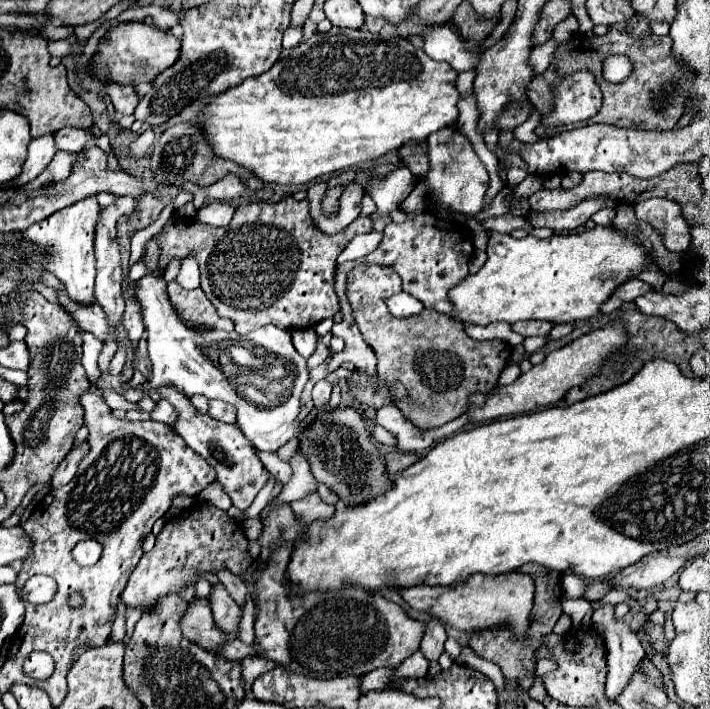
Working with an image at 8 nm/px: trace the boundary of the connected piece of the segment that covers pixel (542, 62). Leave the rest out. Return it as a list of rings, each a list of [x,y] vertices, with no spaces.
[[[550,38],[546,44],[536,46],[536,48],[532,50],[532,66],[536,68],[536,76],[542,74],[542,72],[548,68],[550,60],[554,58],[556,48],[558,48],[558,40],[556,40],[556,38]]]

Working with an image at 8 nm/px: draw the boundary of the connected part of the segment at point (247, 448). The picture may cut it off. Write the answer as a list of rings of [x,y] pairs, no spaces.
[[[160,386],[156,388],[160,398],[168,400],[178,418],[176,422],[172,424],[172,430],[194,450],[198,452],[212,468],[216,468],[218,472],[218,482],[224,486],[224,490],[230,494],[232,498],[232,504],[240,510],[246,510],[252,500],[256,498],[258,490],[268,482],[270,478],[270,472],[264,468],[264,464],[260,462],[258,454],[256,454],[256,448],[252,446],[252,442],[244,436],[244,432],[240,430],[238,424],[226,424],[226,422],[220,422],[220,420],[214,420],[212,416],[208,414],[198,414],[196,408],[192,406],[190,398],[184,396],[182,392],[178,392],[176,388],[170,388],[170,386]]]

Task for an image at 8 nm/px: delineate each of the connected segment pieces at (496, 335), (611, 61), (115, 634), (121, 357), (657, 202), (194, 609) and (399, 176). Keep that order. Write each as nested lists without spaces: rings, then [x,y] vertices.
[[[468,322],[468,324],[464,324],[464,328],[466,328],[466,334],[474,340],[504,340],[510,346],[518,346],[524,340],[520,334],[512,332],[510,324],[504,324],[504,322],[494,322],[488,326]]]
[[[612,54],[602,64],[604,80],[610,84],[620,84],[632,74],[632,62],[624,54]]]
[[[120,600],[120,602],[118,602],[118,608],[116,608],[116,618],[114,618],[114,622],[112,622],[112,634],[110,634],[110,638],[114,638],[116,642],[124,640],[124,636],[126,636],[124,610],[126,610],[126,606],[124,606],[124,602]]]
[[[118,348],[118,352],[114,354],[114,358],[112,358],[112,362],[110,362],[110,374],[112,374],[112,376],[118,376],[118,374],[122,372],[124,360],[126,360],[126,350],[124,350],[124,348]]]
[[[650,198],[644,202],[638,202],[634,206],[634,212],[640,220],[648,222],[656,230],[666,230],[664,244],[670,252],[686,252],[692,244],[690,228],[684,224],[684,218],[680,216],[680,206],[666,198]]]
[[[196,598],[192,604],[188,604],[186,612],[180,618],[180,630],[188,640],[212,652],[218,652],[220,644],[228,640],[228,636],[214,624],[206,598]]]
[[[396,168],[394,172],[390,172],[390,176],[386,174],[378,178],[374,174],[374,178],[368,182],[370,186],[366,192],[376,204],[376,216],[386,218],[412,192],[412,188],[416,186],[416,176],[408,172],[408,168]]]

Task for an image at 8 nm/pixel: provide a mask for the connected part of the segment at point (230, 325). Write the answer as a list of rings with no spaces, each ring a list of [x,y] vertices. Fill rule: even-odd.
[[[176,280],[170,282],[170,300],[186,322],[194,322],[216,330],[234,330],[234,322],[220,318],[202,290],[184,290]]]

